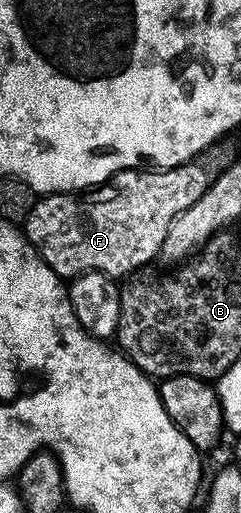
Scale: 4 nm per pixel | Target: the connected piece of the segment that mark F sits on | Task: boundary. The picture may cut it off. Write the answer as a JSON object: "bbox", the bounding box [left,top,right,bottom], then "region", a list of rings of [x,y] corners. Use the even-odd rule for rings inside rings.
{"bbox":[25,154,225,280],"region":[[[210,154],[196,157],[190,162],[182,162],[179,166],[119,170],[102,186],[40,197],[31,207],[25,223],[27,241],[43,257],[45,264],[49,264],[49,268],[53,268],[53,272],[57,272],[64,280],[73,279],[84,270],[96,270],[116,280],[126,279],[142,271],[139,269],[146,262],[159,258],[159,249],[169,232],[171,221],[185,212],[189,204],[196,202],[209,188],[216,172],[224,169],[225,161],[223,162],[222,156]]]}

